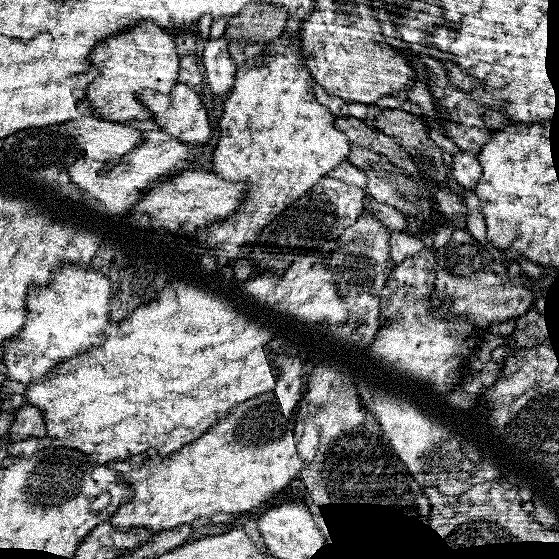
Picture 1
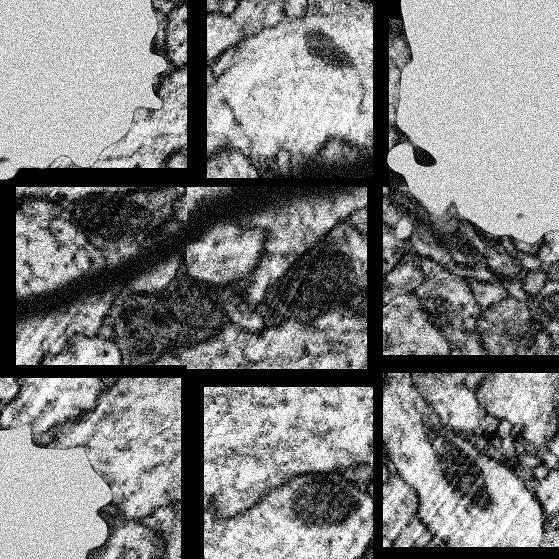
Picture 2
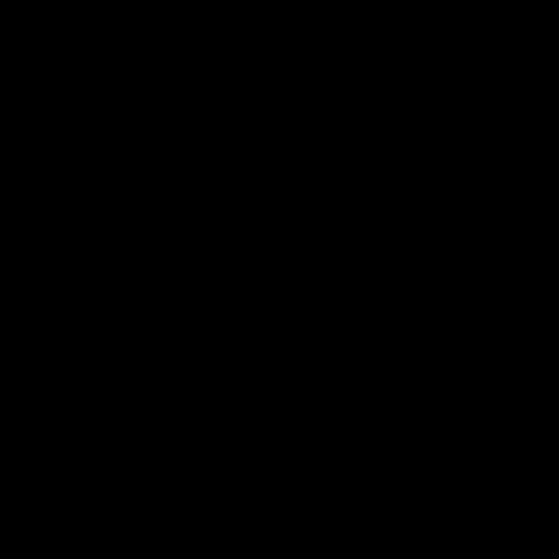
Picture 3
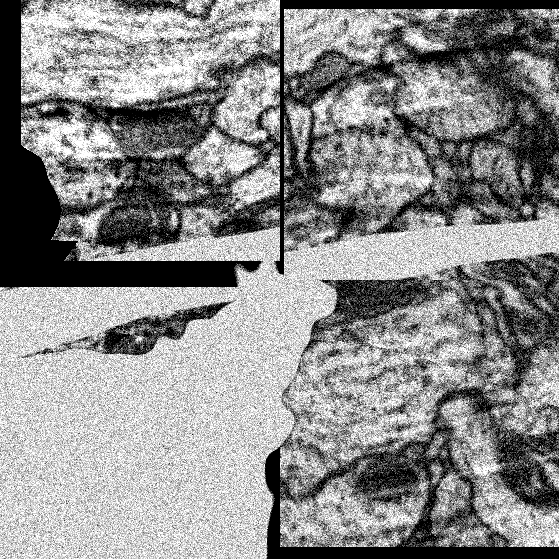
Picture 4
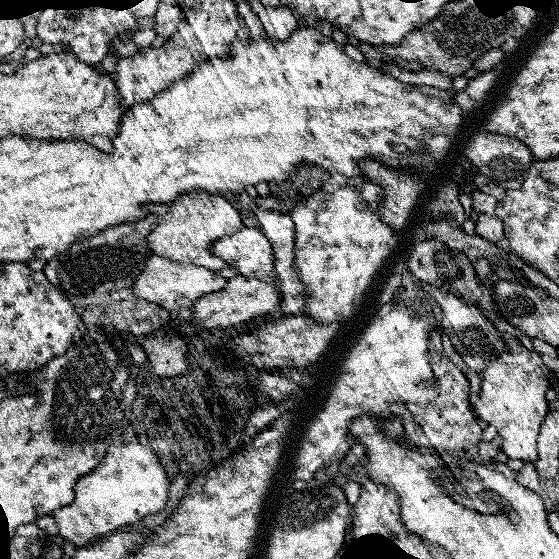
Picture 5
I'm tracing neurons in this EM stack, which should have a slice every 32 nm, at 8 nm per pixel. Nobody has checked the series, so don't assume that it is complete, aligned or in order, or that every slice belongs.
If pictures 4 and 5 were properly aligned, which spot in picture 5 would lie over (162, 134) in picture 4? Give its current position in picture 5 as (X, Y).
(100, 269)

